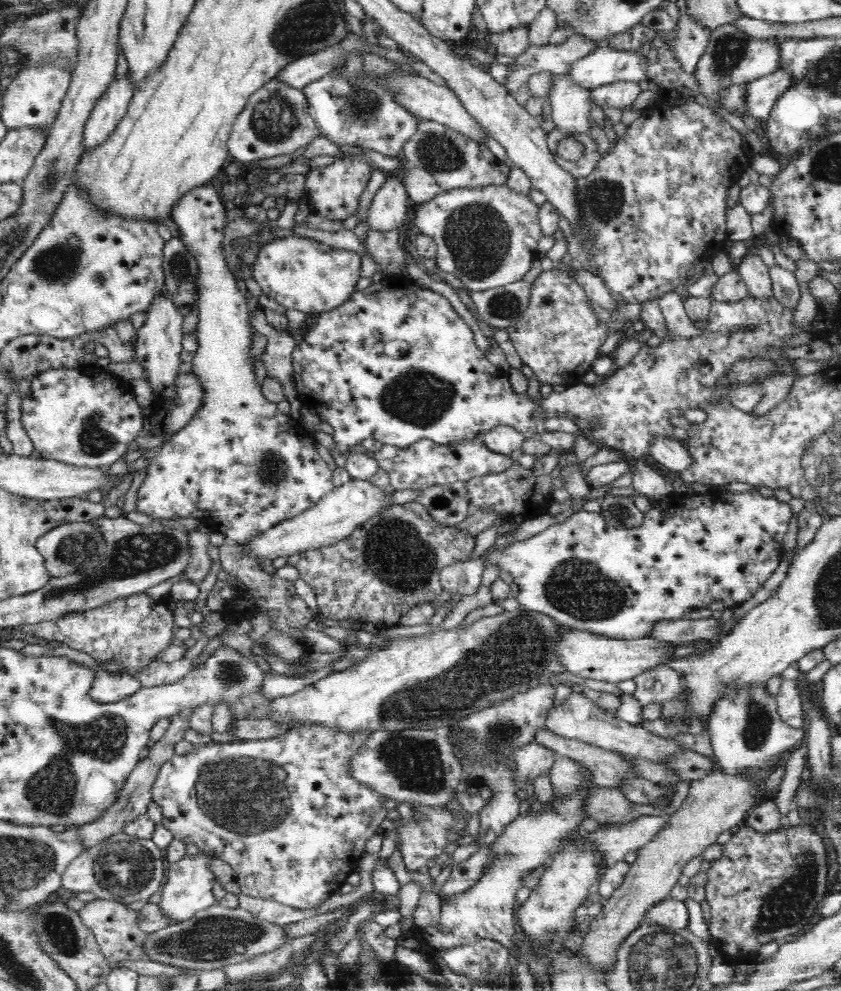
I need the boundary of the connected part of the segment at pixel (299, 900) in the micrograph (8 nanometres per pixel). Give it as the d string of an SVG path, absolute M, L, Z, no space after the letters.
M302 726L271 739L210 741L206 744L197 744L187 753L175 754L160 768L153 788L153 802L162 809L162 825L172 833L175 840L182 841L188 846L194 845L202 855L218 858L232 867L234 875L237 876L236 883L240 887L241 894L262 900L273 900L300 910L316 908L321 904L320 900L338 892L347 877L356 872L356 866L364 856L366 844L377 834L387 813L382 806L383 796L361 782L356 782L347 769L349 756L362 746L370 733L372 732L342 734L337 730L329 730L321 726Z

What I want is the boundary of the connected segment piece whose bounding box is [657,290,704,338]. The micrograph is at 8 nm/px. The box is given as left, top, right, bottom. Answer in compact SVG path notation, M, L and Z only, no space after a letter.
M676 290L665 292L657 301L664 313L667 328L672 335L690 338L690 336L695 337L702 334L702 331L704 331L703 325L694 324L687 317L683 305L685 300Z

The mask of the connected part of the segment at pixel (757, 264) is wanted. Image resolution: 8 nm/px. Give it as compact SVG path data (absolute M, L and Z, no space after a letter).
M747 253L735 264L736 270L748 285L752 297L760 298L773 293L769 268L757 253Z

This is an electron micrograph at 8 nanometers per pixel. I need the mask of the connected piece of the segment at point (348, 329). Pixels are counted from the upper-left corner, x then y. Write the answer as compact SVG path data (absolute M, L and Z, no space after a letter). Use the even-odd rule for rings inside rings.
M402 275L387 276L379 283L372 282L372 284L364 290L354 292L346 302L343 302L340 306L334 308L334 310L319 313L318 322L316 322L316 324L317 326L308 332L304 340L300 342L300 345L296 346L293 350L293 380L296 391L298 391L298 399L300 399L301 405L316 410L316 413L322 420L322 424L328 422L328 424L334 428L332 437L334 441L336 441L338 449L344 451L346 454L349 454L347 451L348 446L351 444L360 444L363 440L366 440L366 438L378 440L378 442L381 442L383 445L406 448L420 439L430 439L431 441L436 441L439 445L445 445L446 443L459 441L460 439L471 440L471 438L475 438L479 432L488 432L498 425L513 426L524 433L524 436L528 438L532 437L541 426L534 412L536 412L536 408L540 406L540 400L544 400L544 398L538 394L535 400L528 400L525 394L518 395L514 393L509 382L508 372L493 366L487 356L480 352L476 347L473 332L468 328L466 323L464 323L464 320L460 319L458 313L454 311L454 308L450 305L450 301L434 291L420 287L420 285L409 277ZM390 342L404 342L404 344L406 344L406 346L402 348L400 358L392 358L392 356L386 354L386 346L388 346Z

